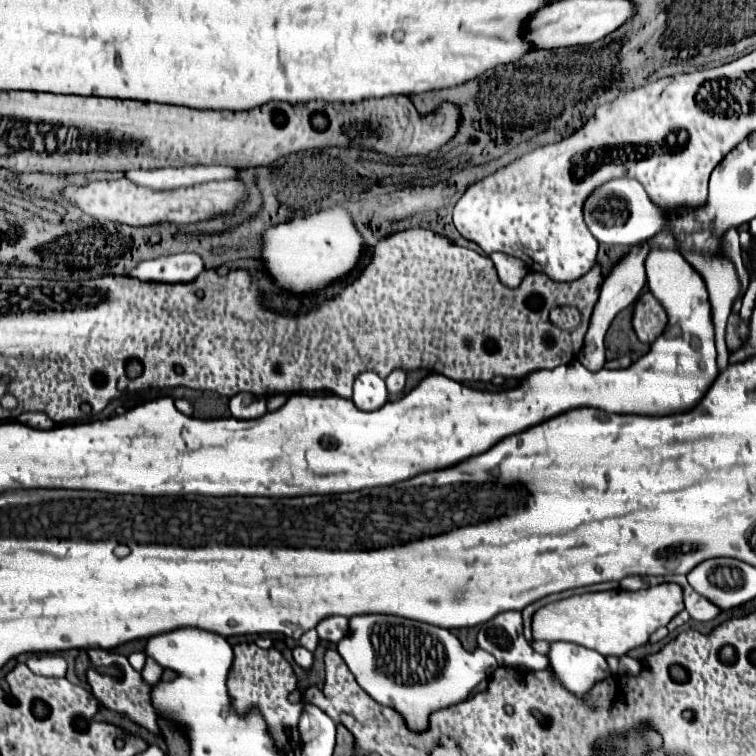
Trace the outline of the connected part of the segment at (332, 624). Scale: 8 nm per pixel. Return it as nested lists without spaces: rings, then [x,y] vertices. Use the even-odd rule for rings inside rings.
[[[337,615],[325,617],[323,621],[319,621],[319,625],[315,629],[319,633],[319,639],[337,643],[347,633],[347,617],[337,617]]]

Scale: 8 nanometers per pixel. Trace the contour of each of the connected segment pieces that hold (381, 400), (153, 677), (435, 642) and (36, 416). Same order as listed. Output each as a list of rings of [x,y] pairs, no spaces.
[[[361,373],[355,379],[353,387],[353,403],[361,411],[375,411],[387,403],[387,389],[385,381],[379,379],[375,373]]]
[[[147,659],[141,675],[149,685],[155,685],[155,683],[159,683],[159,679],[163,675],[163,667],[159,663],[155,663],[155,659]]]
[[[395,615],[351,617],[349,635],[337,643],[337,651],[359,687],[379,705],[393,707],[413,733],[427,731],[431,713],[463,703],[499,667],[491,653],[463,649],[451,631]]]
[[[29,411],[29,413],[21,413],[17,417],[17,421],[29,425],[29,427],[35,427],[35,429],[51,429],[55,423],[45,415],[45,413],[39,413],[39,411]]]

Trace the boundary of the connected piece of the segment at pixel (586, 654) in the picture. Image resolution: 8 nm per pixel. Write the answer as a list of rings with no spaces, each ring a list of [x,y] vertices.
[[[551,643],[547,657],[559,683],[585,703],[595,683],[613,675],[601,653],[575,643]]]

